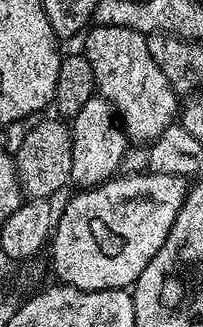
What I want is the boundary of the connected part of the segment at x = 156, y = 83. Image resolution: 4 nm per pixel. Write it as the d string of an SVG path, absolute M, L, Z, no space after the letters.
M93 26L83 39L82 54L90 61L95 90L112 104L120 126L133 144L151 144L177 122L176 90L166 81L158 65L154 65L146 36L129 27Z

